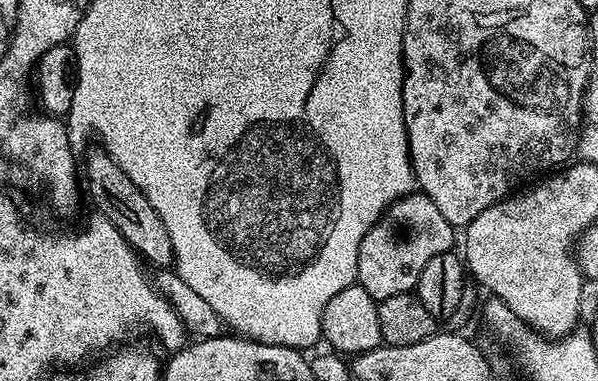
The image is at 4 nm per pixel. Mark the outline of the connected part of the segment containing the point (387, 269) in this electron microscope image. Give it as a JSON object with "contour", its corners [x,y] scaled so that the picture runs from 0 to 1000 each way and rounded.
{"contour":[[[687,507],[664,522],[615,601],[602,633],[597,751],[607,753],[627,790],[662,780],[662,769],[691,766],[709,696],[761,643],[761,596],[736,562],[714,512]]]}

